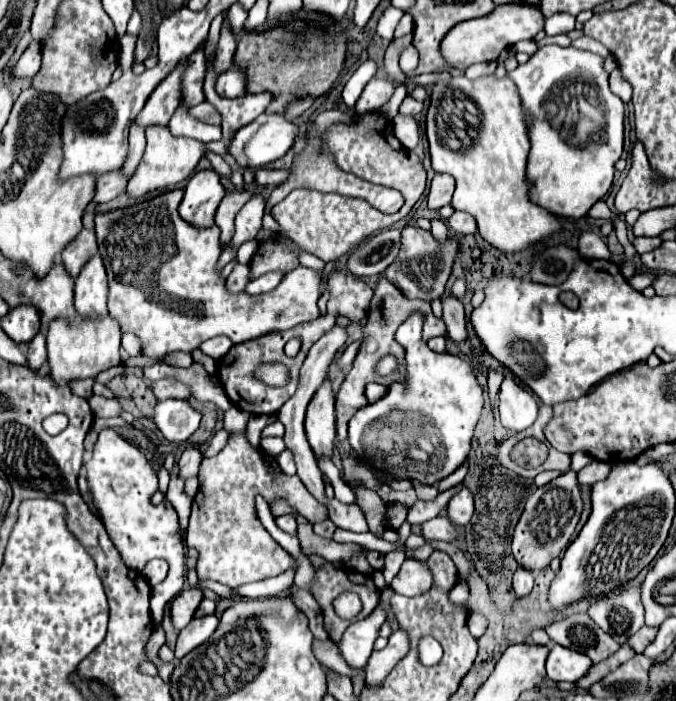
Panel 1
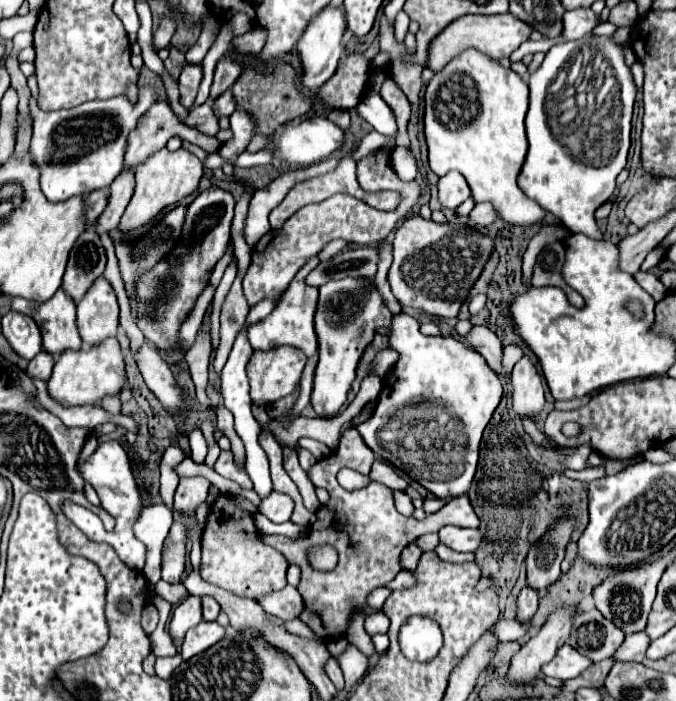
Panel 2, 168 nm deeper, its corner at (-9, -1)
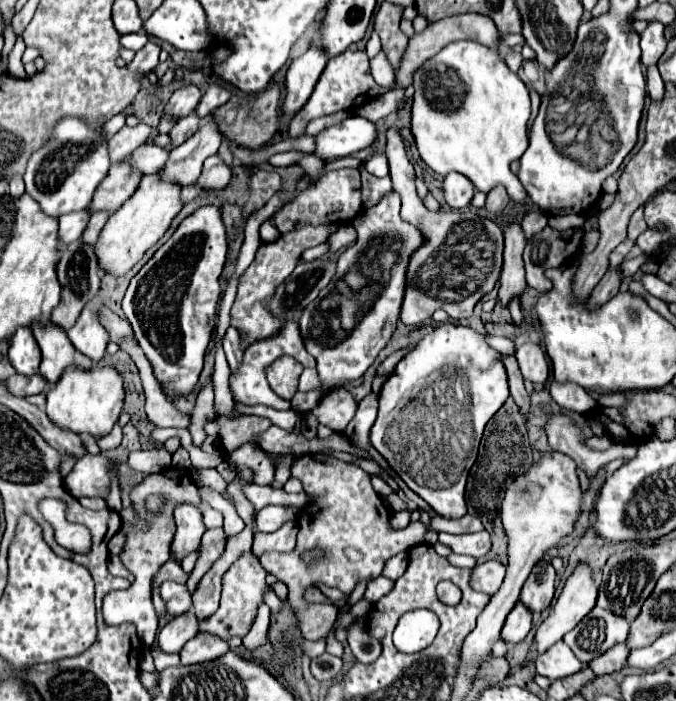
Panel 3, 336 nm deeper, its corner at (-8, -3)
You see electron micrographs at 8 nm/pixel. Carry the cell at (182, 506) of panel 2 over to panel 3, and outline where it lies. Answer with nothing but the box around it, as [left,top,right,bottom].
[172,503,206,559]

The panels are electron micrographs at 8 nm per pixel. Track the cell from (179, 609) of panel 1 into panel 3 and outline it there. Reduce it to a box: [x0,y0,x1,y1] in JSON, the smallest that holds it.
[158,611,198,653]

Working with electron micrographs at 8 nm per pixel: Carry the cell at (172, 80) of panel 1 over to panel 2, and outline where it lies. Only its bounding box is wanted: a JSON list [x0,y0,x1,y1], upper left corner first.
[123,101,221,169]

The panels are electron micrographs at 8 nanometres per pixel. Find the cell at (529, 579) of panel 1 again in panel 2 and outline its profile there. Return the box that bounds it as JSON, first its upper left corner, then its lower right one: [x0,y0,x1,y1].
[517,587,539,625]

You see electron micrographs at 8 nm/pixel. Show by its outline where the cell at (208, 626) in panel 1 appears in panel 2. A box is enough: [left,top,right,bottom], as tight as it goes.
[181,621,225,661]

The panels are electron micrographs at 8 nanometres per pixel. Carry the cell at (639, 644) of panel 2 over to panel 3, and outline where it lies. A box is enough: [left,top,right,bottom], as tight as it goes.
[588,643,630,675]

